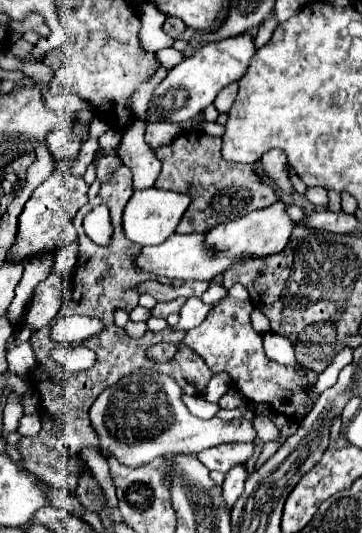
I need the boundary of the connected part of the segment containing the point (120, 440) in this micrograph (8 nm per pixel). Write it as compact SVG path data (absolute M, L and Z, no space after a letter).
M154 369L152 379L124 381L100 393L90 407L90 419L92 427L100 435L104 455L120 459L126 467L140 467L160 455L200 453L222 443L246 443L258 437L252 419L224 421L214 417L210 421L202 421L194 417L182 403L182 387Z

